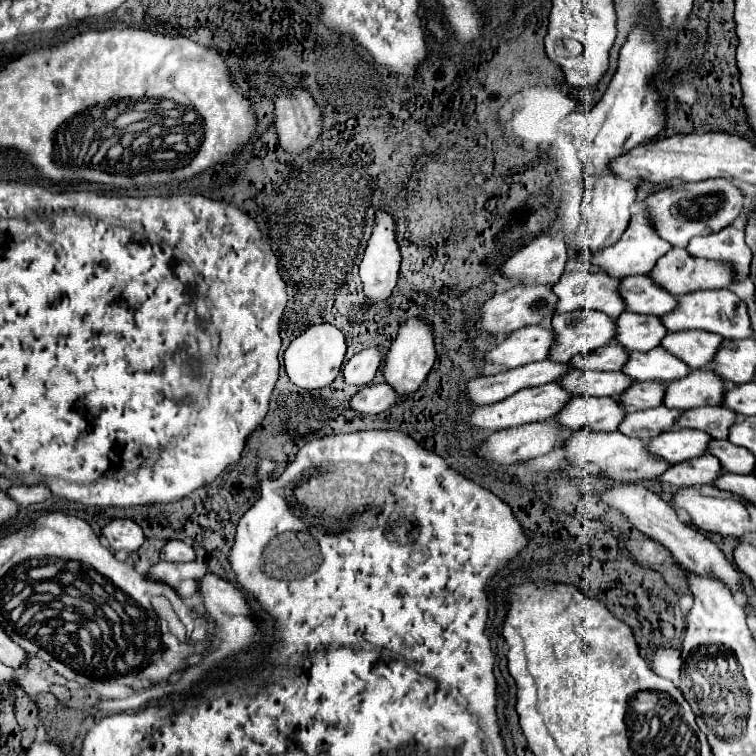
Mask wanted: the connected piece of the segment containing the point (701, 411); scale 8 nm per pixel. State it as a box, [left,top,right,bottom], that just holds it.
[679,405,737,439]

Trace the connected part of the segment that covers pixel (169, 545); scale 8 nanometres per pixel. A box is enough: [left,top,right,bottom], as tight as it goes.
[161,541,195,563]

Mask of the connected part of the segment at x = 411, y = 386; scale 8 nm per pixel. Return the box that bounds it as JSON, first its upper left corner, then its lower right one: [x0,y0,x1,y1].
[383,317,437,397]

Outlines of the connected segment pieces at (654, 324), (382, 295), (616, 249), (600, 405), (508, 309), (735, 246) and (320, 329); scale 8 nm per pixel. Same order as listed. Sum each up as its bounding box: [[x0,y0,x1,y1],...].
[[617,311,669,351],[359,209,401,303],[575,211,673,277],[557,397,627,431],[479,283,557,333],[687,227,751,281],[283,323,345,391]]

